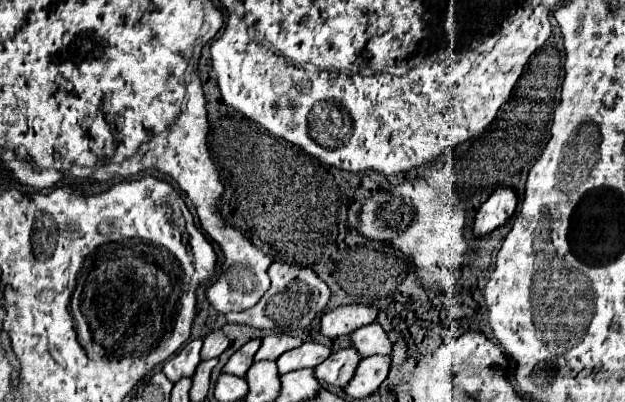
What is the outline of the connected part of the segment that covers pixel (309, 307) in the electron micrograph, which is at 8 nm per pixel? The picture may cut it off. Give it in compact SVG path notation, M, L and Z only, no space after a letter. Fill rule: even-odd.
M273 261L267 273L271 277L269 291L251 309L241 313L227 313L227 323L245 323L249 327L267 329L271 333L291 333L295 329L309 327L309 323L323 311L329 301L331 291L325 281L321 281L317 273L309 267L299 267L281 261Z

